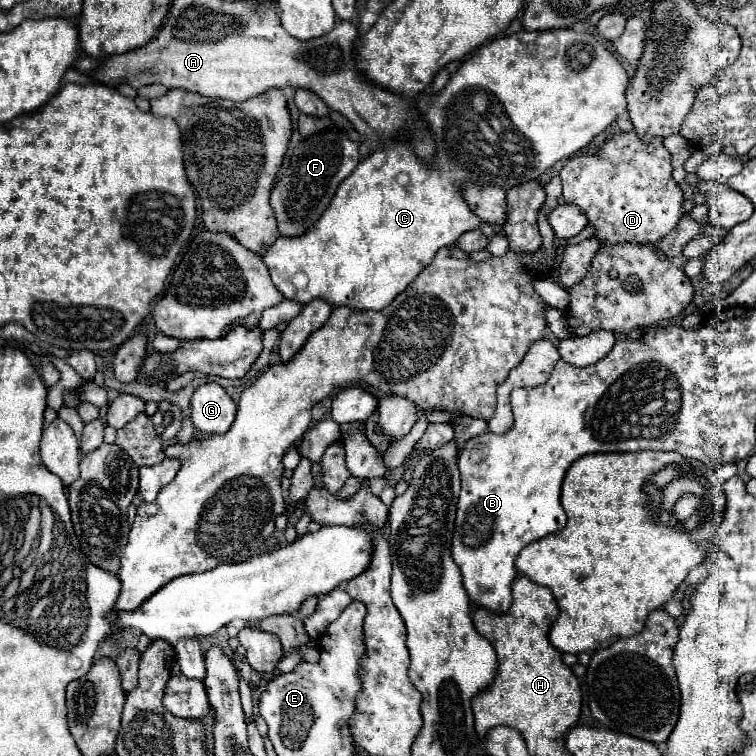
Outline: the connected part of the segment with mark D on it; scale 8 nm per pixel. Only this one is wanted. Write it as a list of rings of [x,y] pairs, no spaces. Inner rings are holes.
[[[617,130],[597,150],[567,160],[559,172],[559,178],[563,184],[565,202],[575,204],[585,212],[589,226],[595,230],[593,238],[597,238],[603,246],[613,246],[621,242],[657,244],[679,224],[683,216],[683,190],[677,186],[671,172],[673,156],[663,146],[663,138],[643,142],[635,130],[631,132]]]

